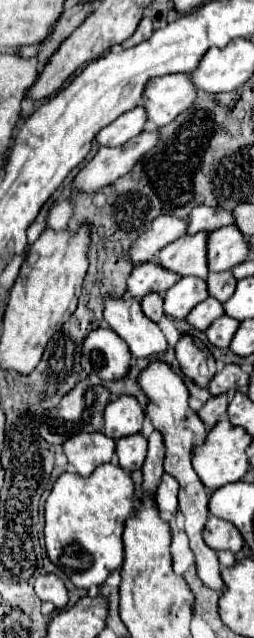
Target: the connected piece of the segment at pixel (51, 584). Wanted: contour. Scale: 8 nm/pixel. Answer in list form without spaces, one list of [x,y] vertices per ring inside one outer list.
[[[56,574],[38,576],[34,590],[42,602],[52,602],[56,608],[64,608],[68,604],[68,590],[62,578],[58,578]]]

